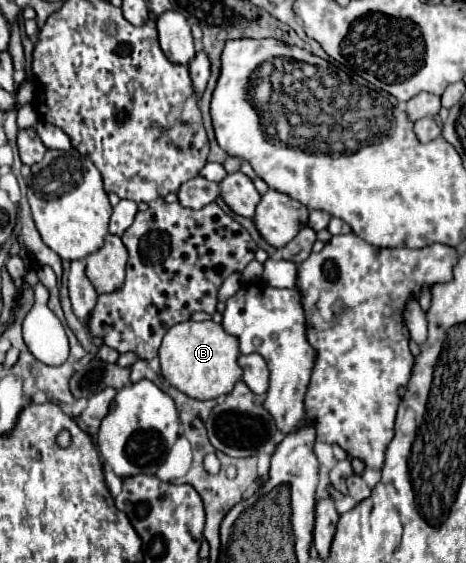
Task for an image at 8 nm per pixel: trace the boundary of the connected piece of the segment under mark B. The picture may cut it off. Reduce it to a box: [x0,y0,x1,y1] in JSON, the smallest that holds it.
[158,320,242,400]

